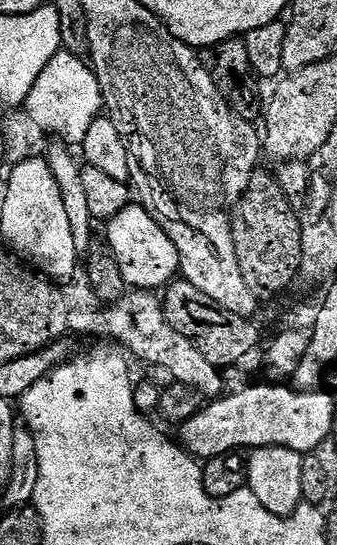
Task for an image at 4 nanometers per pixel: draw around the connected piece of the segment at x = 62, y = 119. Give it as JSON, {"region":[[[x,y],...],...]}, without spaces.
{"region":[[[64,48],[43,68],[25,105],[25,111],[47,134],[58,135],[64,145],[73,148],[86,138],[88,129],[102,115],[103,109],[104,94],[92,67]]]}

